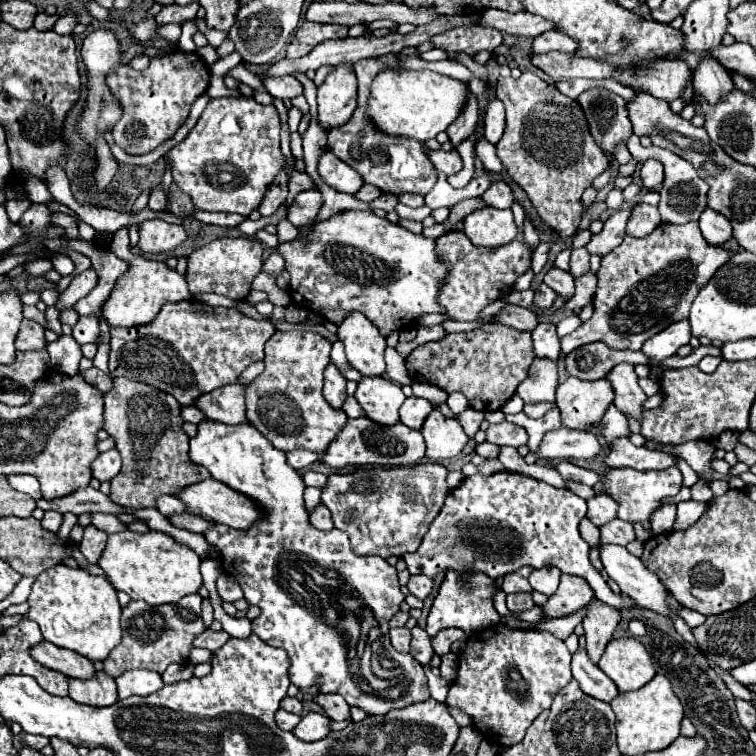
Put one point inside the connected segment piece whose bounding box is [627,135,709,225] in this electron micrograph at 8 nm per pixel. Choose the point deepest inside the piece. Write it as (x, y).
(684, 194)

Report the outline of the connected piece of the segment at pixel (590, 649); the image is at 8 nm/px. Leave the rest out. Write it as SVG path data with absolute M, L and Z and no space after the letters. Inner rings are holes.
M597 599L589 603L587 613L583 617L583 627L585 627L585 639L587 639L587 653L593 663L599 663L619 621L621 621L619 609L611 609L609 605L603 605Z

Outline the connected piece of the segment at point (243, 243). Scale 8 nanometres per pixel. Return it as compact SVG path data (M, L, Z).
M223 237L215 239L209 245L197 249L189 257L187 265L187 285L189 293L195 297L199 293L219 293L231 297L235 301L243 301L251 289L251 281L263 267L263 247L259 241L251 241L247 237Z

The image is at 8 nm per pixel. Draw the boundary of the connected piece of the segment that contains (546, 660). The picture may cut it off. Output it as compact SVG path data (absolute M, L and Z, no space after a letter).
M499 623L467 639L447 703L465 711L487 741L511 747L521 743L529 725L571 679L571 653L561 639L547 631L515 631Z

